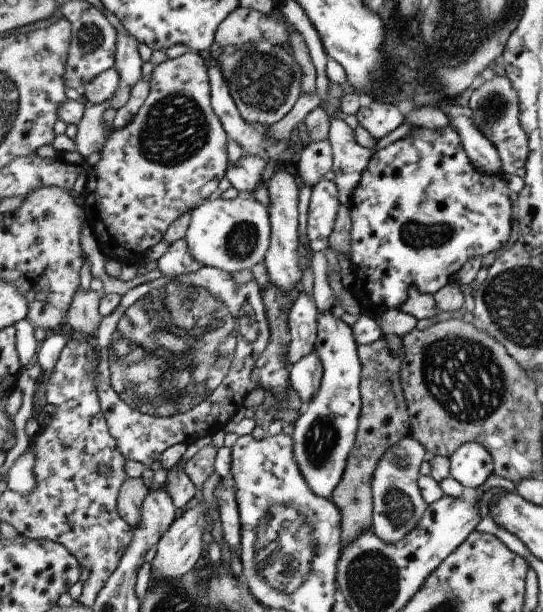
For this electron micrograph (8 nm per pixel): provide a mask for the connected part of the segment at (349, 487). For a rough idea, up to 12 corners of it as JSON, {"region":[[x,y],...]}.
{"region":[[359,345],[361,424],[332,499],[343,550],[373,520],[373,478],[411,436],[403,360]]}

